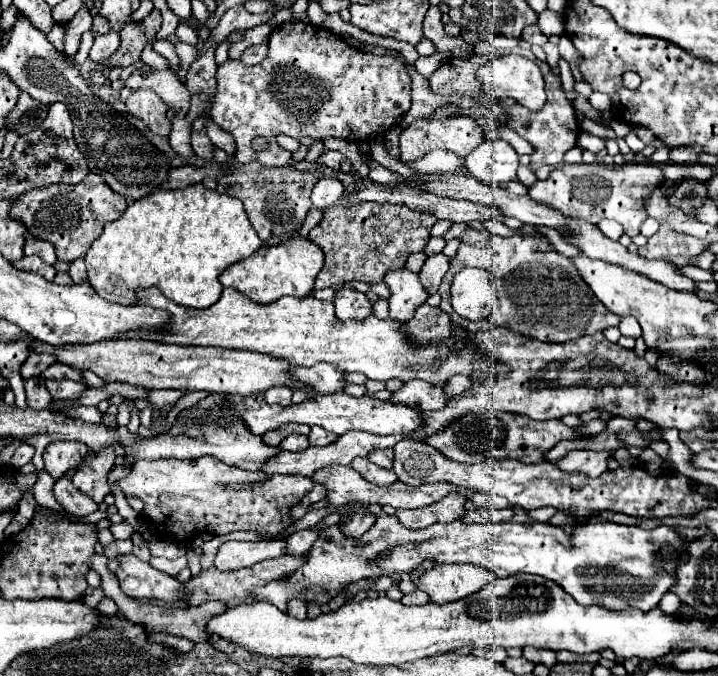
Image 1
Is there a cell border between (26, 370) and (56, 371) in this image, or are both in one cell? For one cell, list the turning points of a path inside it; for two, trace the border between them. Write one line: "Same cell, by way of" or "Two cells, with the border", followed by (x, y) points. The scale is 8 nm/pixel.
Two cells, with the border (42, 376), (42, 374), (46, 371), (46, 368), (49, 368), (52, 365), (53, 361)

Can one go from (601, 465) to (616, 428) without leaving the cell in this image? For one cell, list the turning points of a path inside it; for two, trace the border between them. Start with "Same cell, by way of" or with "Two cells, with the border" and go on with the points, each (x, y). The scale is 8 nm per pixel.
Two cells, with the border (554, 463), (556, 462), (556, 460), (563, 458), (570, 450), (582, 450), (592, 452), (608, 451), (612, 453)

